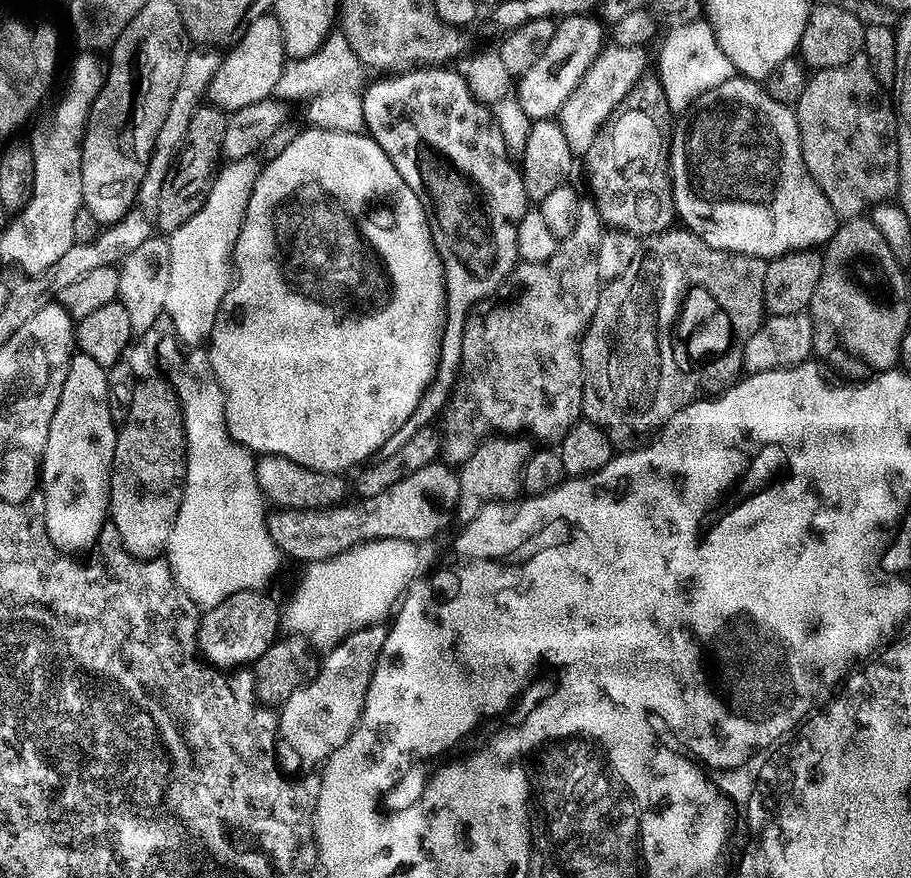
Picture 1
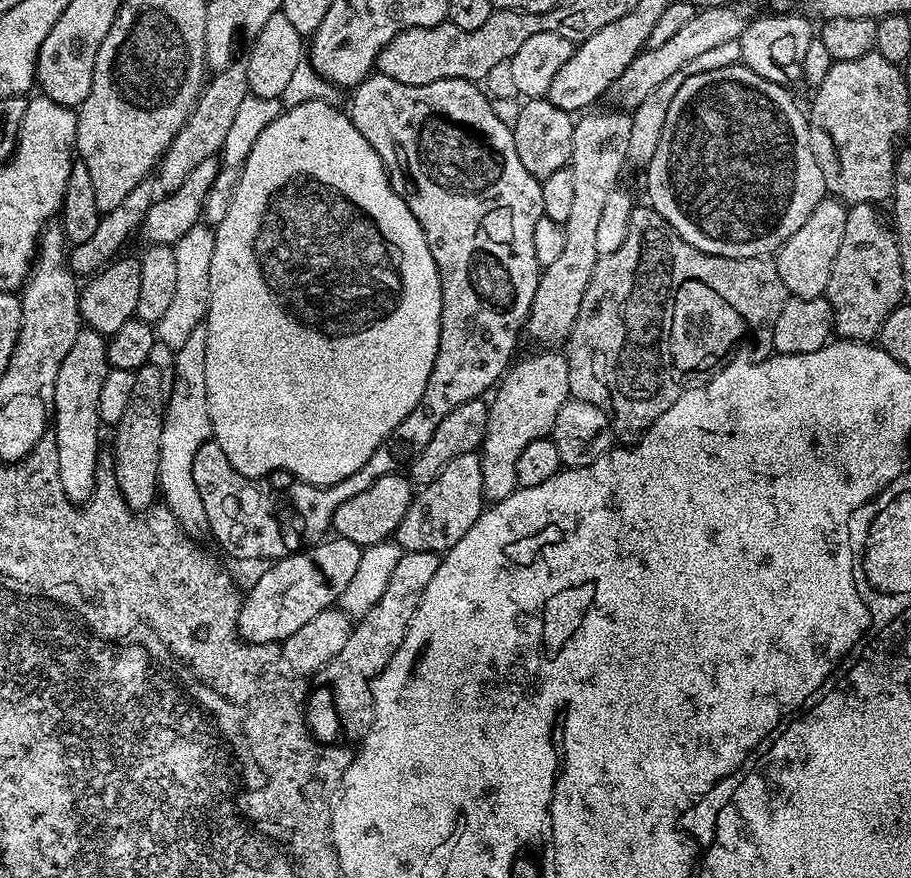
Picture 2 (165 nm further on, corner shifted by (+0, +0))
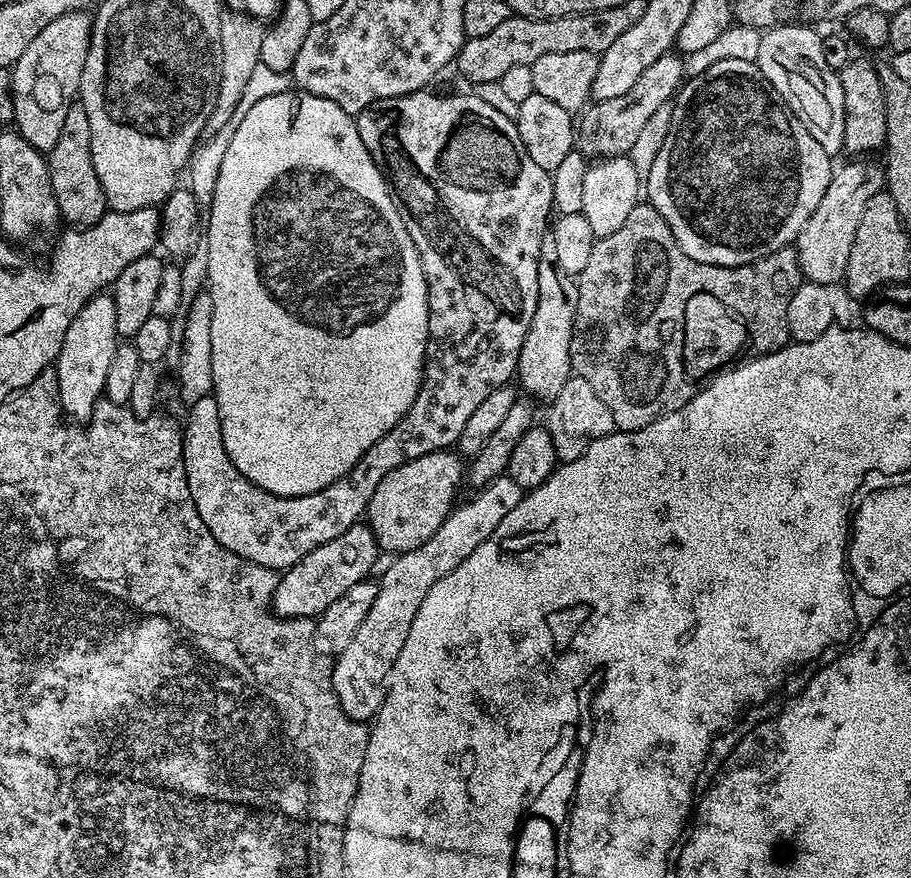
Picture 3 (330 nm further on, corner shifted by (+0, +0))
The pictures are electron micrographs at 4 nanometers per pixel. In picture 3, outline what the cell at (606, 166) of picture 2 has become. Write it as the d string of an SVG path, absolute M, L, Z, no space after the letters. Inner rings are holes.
M669 54L658 58L658 62L652 63L638 77L638 82L634 82L634 86L626 90L626 94L622 94L619 98L606 98L589 103L578 120L576 144L580 153L589 158L607 158L627 154L634 146L638 134L642 134L642 126L646 126L654 110L669 103L680 91L685 80L685 61L679 55Z

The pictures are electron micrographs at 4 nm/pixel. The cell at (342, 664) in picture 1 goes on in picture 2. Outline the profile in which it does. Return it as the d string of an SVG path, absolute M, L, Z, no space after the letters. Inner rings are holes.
M405 552L394 566L394 574L386 582L386 590L365 616L355 621L346 646L329 662L323 670L322 679L332 687L332 704L336 707L336 716L340 719L340 728L356 742L363 741L364 735L374 722L374 698L372 697L372 679L394 658L402 638L406 638L408 623L412 620L418 602L434 578L441 557L435 552Z

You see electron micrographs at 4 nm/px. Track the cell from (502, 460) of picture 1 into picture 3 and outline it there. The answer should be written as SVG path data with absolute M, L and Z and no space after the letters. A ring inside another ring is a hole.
M545 238L538 258L538 302L534 306L534 318L530 318L530 330L526 330L526 338L522 342L522 350L516 363L515 379L520 380L519 387L524 387L529 392L525 392L529 397L554 397L574 375L570 342L577 310L578 283L560 269L554 242Z

